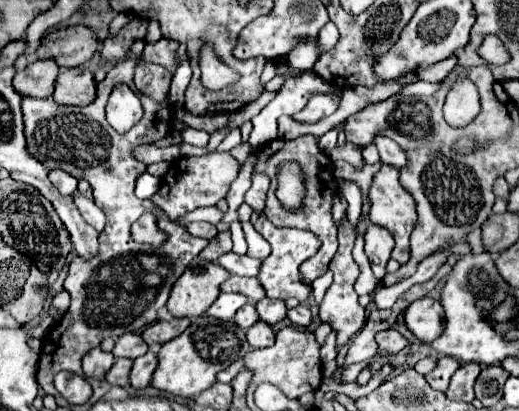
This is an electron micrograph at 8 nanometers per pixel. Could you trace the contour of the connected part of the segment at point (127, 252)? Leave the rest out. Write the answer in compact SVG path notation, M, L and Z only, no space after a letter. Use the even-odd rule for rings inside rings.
M126 59L116 63L104 81L98 85L96 101L88 107L56 105L52 99L22 99L24 111L24 135L28 139L28 151L46 165L46 169L62 169L76 179L86 179L94 191L94 203L106 215L106 227L100 233L98 255L84 261L74 257L70 261L64 289L72 297L72 305L66 315L54 325L44 339L44 359L38 363L38 383L48 395L56 395L52 385L58 371L82 371L82 357L100 345L106 337L120 337L128 331L140 333L156 321L158 309L166 305L174 281L184 273L188 263L208 245L206 239L192 237L184 227L172 225L152 201L142 201L134 195L134 181L146 171L146 165L134 157L134 147L154 143L168 133L170 125L170 101L154 103L148 97L142 99L144 117L128 133L118 135L104 117L104 107L110 91L116 83L126 83L134 89L132 75L138 59ZM144 213L154 213L157 225L168 233L168 241L160 249L152 249L142 243L134 243L130 237L130 225Z

